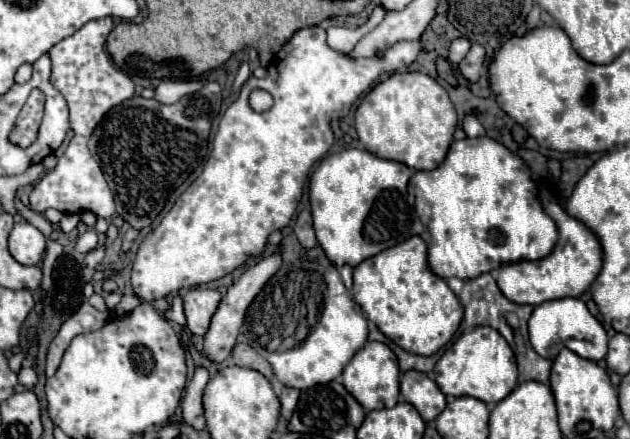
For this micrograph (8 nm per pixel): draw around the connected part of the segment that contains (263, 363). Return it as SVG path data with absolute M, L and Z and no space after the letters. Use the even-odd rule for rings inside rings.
M238 343L232 349L232 361L240 367L248 367L248 369L256 369L260 371L266 379L272 379L272 369L268 365L268 361L264 357L260 357L260 353L256 353L248 343Z

